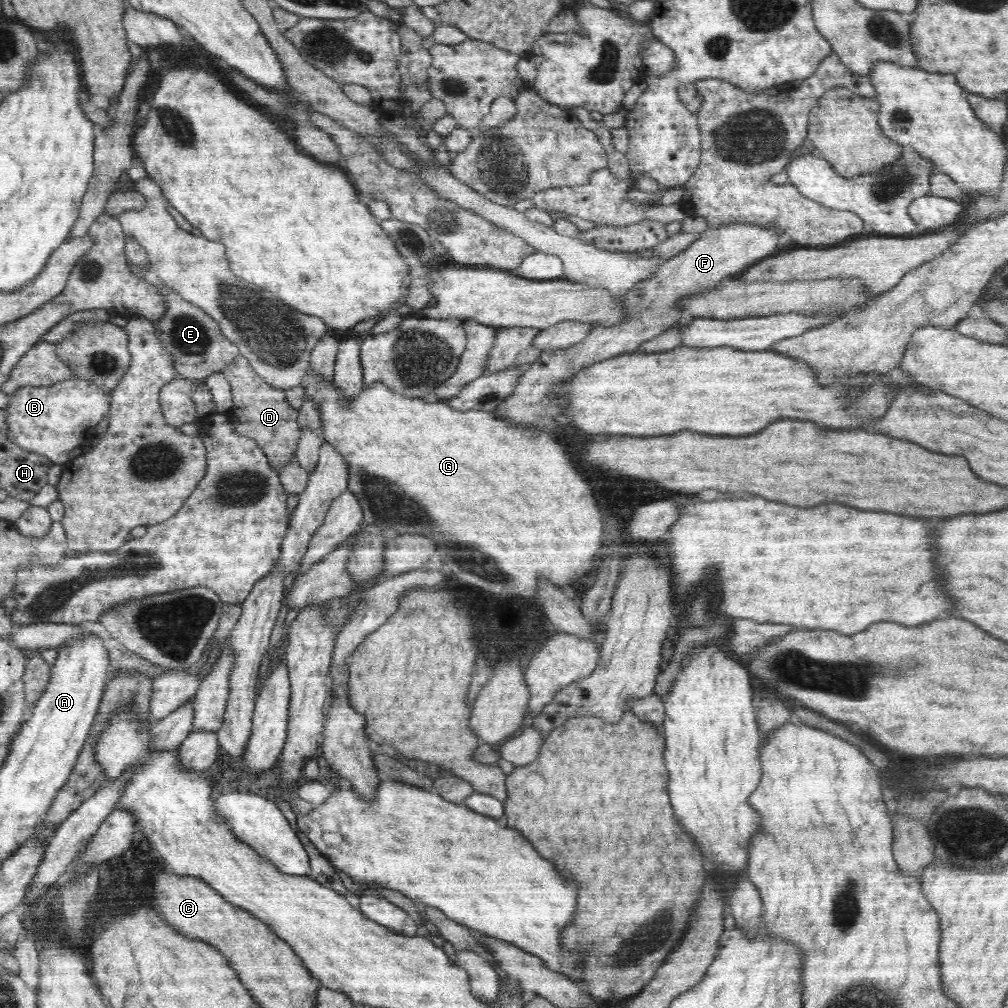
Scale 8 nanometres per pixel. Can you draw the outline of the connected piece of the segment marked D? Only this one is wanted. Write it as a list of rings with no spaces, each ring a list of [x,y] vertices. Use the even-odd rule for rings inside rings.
[[[239,354],[221,372],[229,382],[233,396],[232,408],[224,410],[224,415],[228,417],[228,422],[232,424],[236,434],[256,440],[260,449],[268,457],[270,467],[274,467],[279,472],[294,459],[296,446],[300,442],[301,428],[297,423],[298,411],[286,401],[284,390],[274,388],[256,375],[249,361]]]

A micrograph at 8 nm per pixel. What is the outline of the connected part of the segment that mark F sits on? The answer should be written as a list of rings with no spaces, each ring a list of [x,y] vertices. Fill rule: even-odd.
[[[732,221],[700,232],[701,236],[692,245],[669,258],[652,277],[640,280],[624,294],[622,300],[624,309],[627,310],[627,318],[622,323],[610,327],[593,326],[579,343],[563,350],[544,351],[528,366],[517,381],[516,388],[497,405],[493,414],[501,422],[512,423],[512,426],[538,428],[546,432],[554,430],[556,422],[552,418],[562,414],[558,402],[546,398],[554,384],[603,360],[634,353],[642,343],[661,335],[676,323],[682,323],[687,319],[687,314],[680,310],[680,307],[676,307],[682,297],[714,288],[722,278],[740,274],[746,266],[766,256],[772,256],[780,248],[778,243],[782,233],[783,229],[779,228],[778,224],[758,225],[742,221]]]

